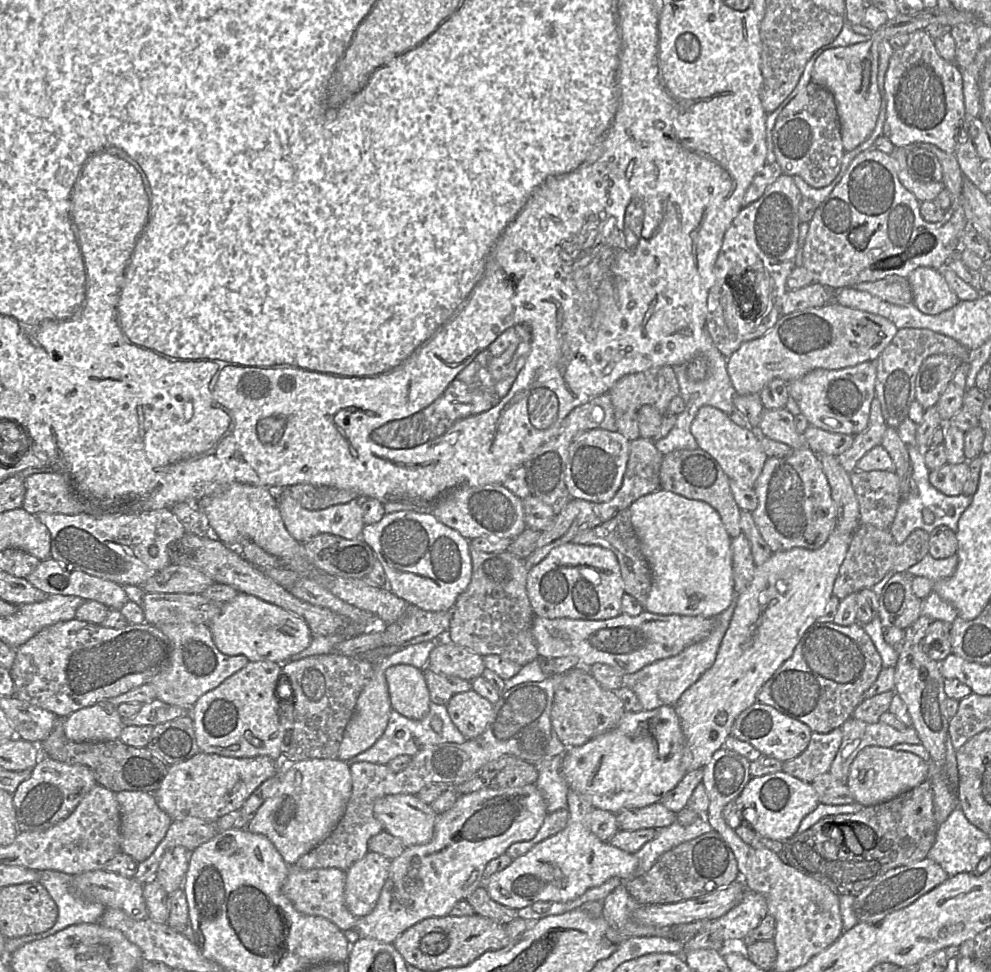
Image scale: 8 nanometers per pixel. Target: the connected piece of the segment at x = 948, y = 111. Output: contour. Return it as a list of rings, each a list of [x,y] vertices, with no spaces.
[[[917,30],[909,37],[906,45],[894,50],[885,75],[887,111],[883,135],[895,147],[926,142],[955,154],[966,115],[961,71],[938,54],[925,30]]]

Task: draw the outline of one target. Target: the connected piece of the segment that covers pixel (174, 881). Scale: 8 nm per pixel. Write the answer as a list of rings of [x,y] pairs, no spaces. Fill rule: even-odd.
[[[183,846],[170,848],[162,856],[156,877],[168,894],[183,885],[189,860],[190,851]]]

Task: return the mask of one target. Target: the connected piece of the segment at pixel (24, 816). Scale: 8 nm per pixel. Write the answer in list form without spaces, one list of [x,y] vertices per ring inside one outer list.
[[[41,756],[28,779],[12,794],[19,832],[30,832],[50,828],[67,818],[84,796],[97,784],[93,771],[82,764],[67,764]]]

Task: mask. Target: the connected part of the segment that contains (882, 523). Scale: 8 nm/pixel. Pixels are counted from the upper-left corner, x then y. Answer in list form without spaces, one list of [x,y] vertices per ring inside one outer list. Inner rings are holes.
[[[854,471],[850,480],[859,503],[860,524],[890,529],[901,501],[900,480],[895,472]]]

